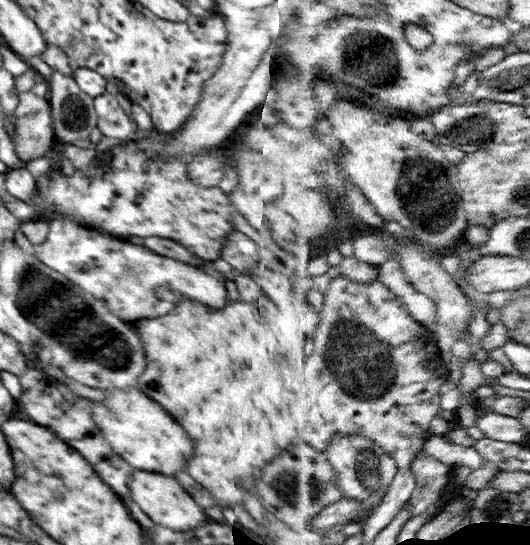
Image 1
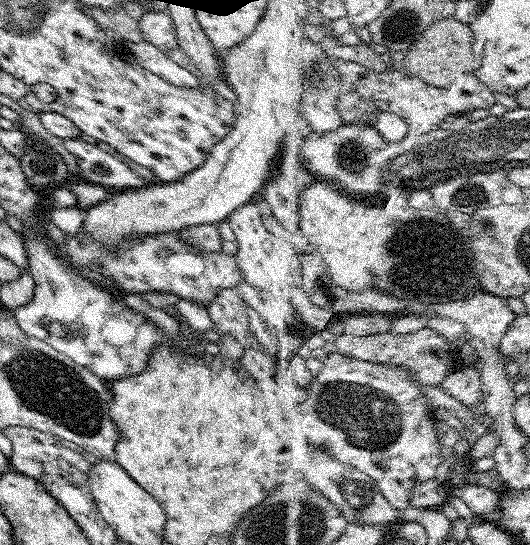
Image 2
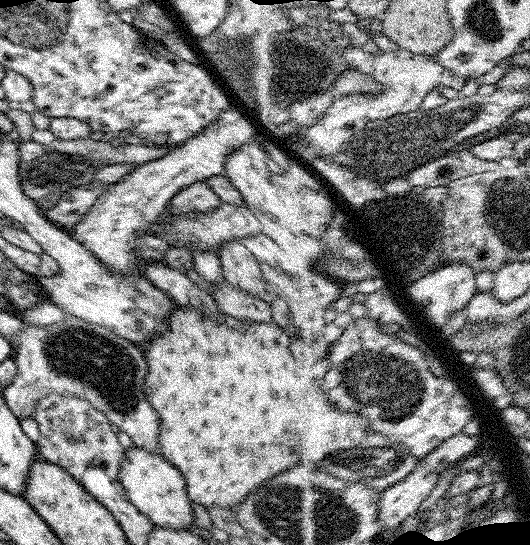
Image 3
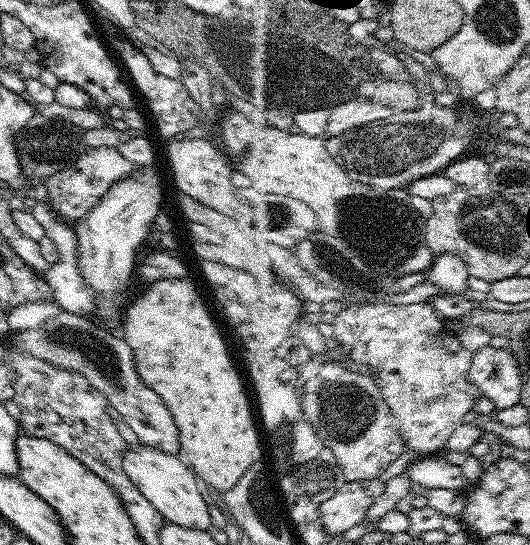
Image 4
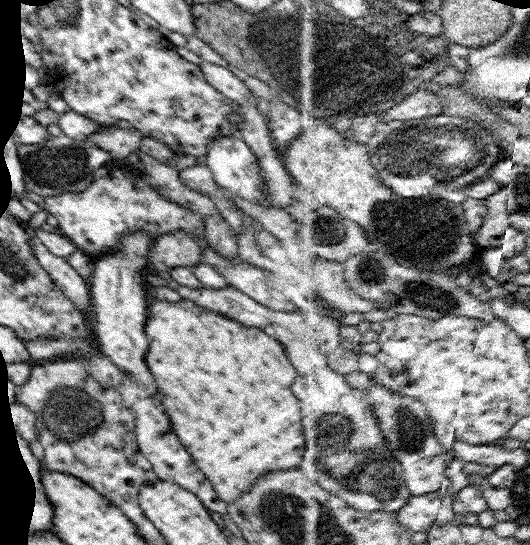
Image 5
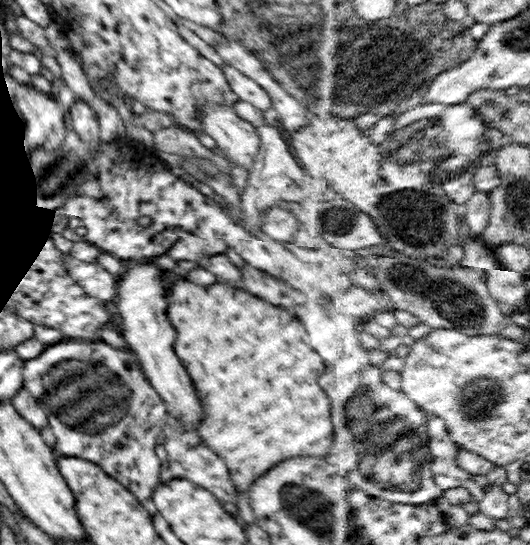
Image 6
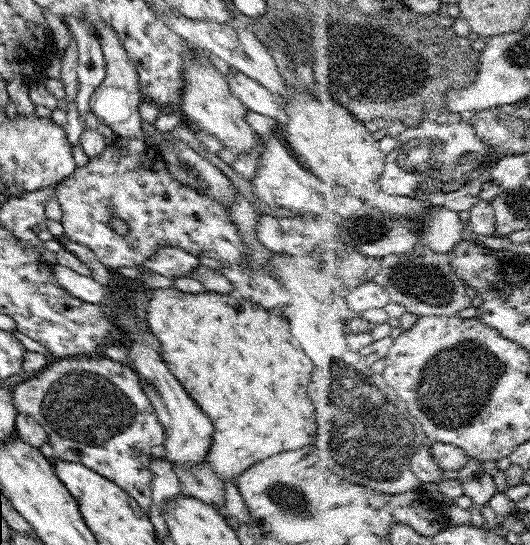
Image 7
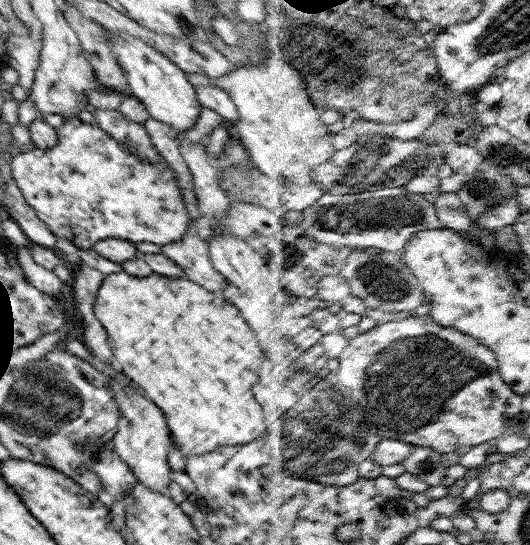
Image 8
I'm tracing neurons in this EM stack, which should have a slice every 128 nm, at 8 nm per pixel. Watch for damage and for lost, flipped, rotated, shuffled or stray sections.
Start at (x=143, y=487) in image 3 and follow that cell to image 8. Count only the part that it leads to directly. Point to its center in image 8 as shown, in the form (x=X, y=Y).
(x=164, y=530)

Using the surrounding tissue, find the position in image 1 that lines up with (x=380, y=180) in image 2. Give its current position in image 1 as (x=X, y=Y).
(x=403, y=86)

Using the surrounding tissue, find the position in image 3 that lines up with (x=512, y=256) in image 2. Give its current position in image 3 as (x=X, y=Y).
(x=483, y=223)

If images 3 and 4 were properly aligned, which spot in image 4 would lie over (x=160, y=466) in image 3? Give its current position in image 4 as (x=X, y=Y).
(x=165, y=451)

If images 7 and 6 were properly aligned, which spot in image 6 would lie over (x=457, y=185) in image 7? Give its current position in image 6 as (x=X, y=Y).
(x=454, y=176)

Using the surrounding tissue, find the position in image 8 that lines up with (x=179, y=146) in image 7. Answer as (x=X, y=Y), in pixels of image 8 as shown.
(x=137, y=142)

